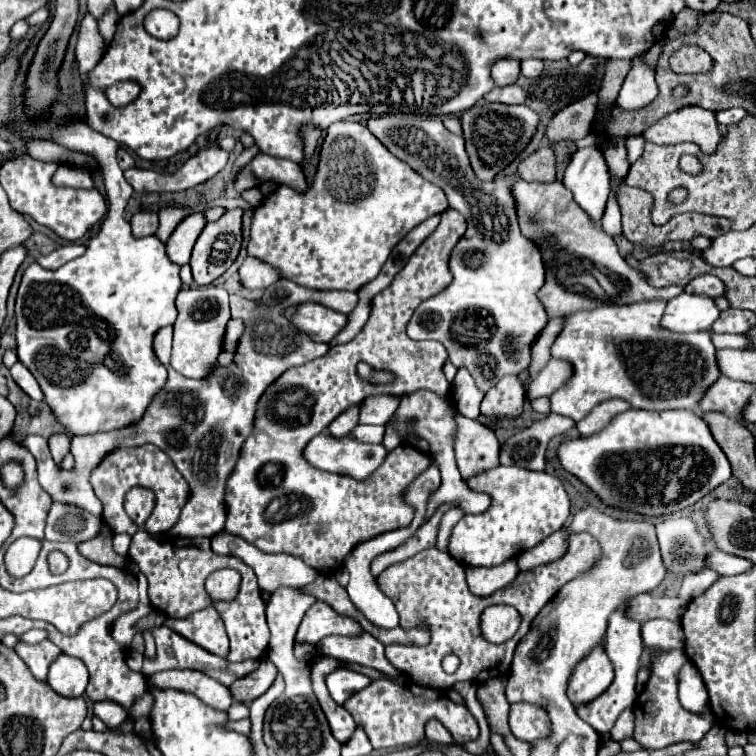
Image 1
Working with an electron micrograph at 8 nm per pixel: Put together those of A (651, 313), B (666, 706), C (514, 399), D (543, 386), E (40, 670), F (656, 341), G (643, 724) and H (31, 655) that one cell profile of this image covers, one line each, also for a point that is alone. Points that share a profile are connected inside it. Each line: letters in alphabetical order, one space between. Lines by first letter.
A F
B G
C
D
E H

